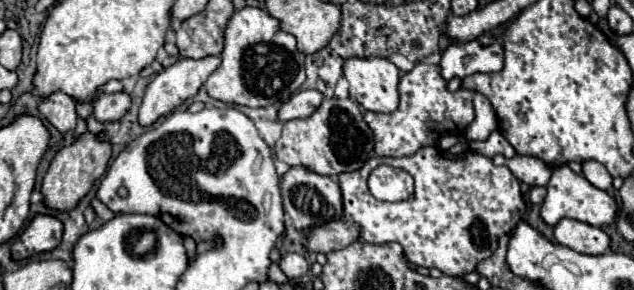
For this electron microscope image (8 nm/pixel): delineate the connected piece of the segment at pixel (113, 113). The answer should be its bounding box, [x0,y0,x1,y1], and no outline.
[94,92,130,124]

